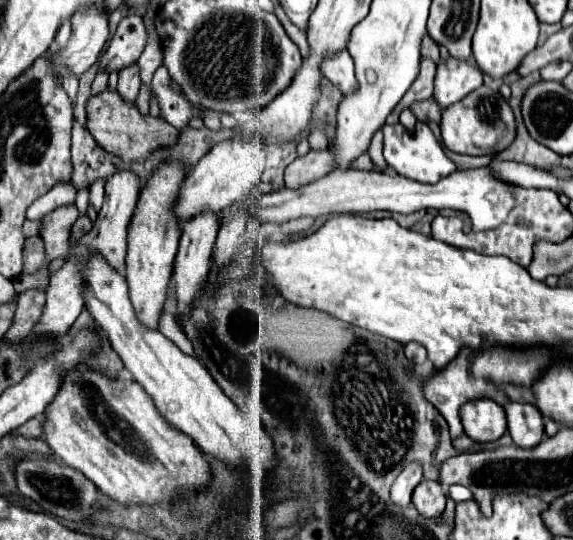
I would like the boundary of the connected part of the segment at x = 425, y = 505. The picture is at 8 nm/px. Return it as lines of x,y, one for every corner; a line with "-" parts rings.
421,480
421,484
413,492
413,506
425,518
437,518
445,510
445,494
439,482

